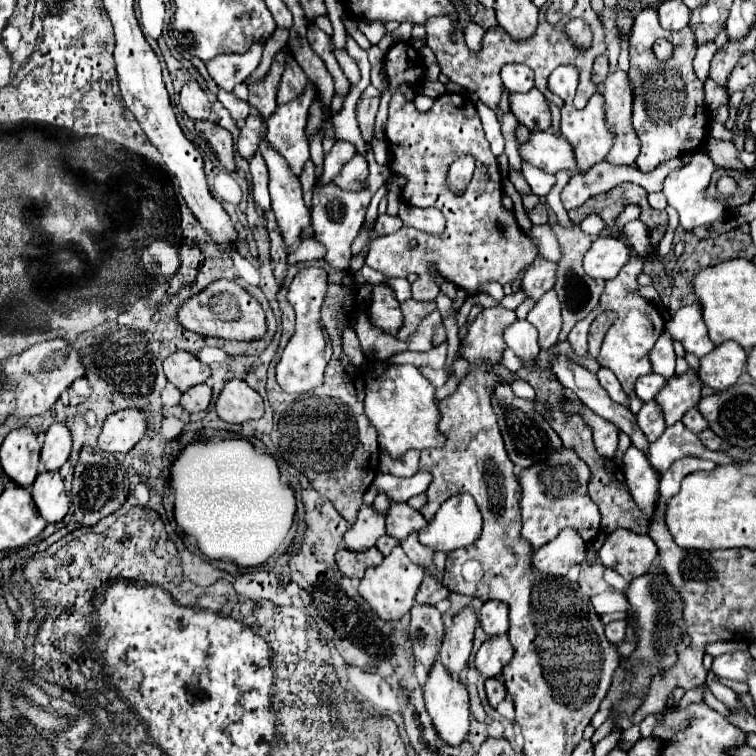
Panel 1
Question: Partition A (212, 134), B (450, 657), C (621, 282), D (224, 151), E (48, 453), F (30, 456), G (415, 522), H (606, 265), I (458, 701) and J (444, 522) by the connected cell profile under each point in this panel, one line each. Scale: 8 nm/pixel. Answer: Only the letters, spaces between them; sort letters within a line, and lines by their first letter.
A D
B
C
E
F
G
H
I
J

